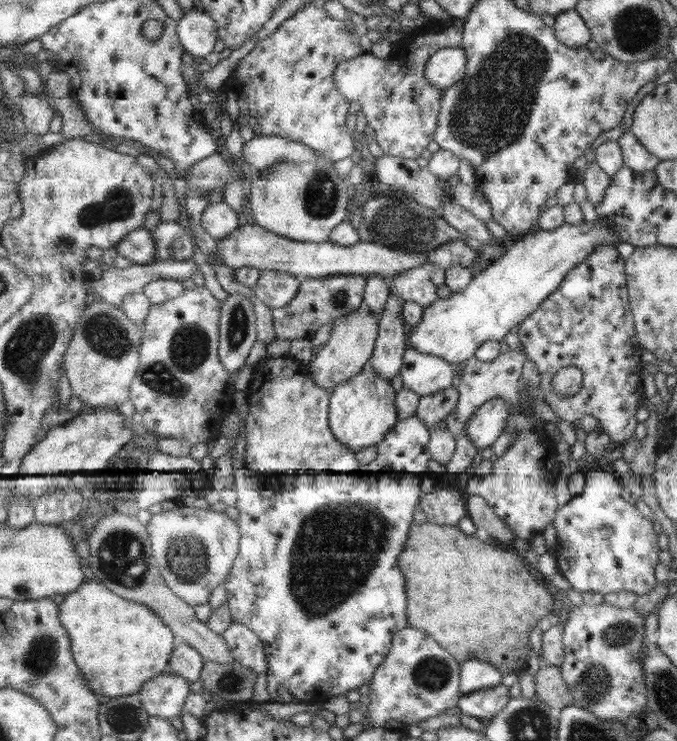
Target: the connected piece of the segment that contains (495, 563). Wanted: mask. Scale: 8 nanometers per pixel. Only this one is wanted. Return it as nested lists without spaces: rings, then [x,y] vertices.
[[[429,520],[412,524],[407,546],[400,556],[399,564],[407,579],[410,627],[429,633],[461,664],[481,660],[495,665],[503,674],[525,670],[531,648],[529,634],[540,619],[553,613],[554,603],[549,592],[527,572],[517,552],[496,548],[489,539],[481,541],[459,526],[435,524]]]

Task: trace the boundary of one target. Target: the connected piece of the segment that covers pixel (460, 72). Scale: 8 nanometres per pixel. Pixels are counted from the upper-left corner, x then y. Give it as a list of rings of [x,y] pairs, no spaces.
[[[462,47],[442,48],[426,64],[426,77],[437,88],[449,88],[467,72],[468,56]]]

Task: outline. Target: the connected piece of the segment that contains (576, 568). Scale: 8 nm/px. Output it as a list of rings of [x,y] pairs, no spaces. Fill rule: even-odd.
[[[587,470],[584,472],[584,485],[580,494],[560,506],[553,517],[555,529],[554,558],[560,575],[567,580],[569,587],[583,592],[617,593],[626,591],[633,595],[643,595],[659,583],[653,576],[653,568],[658,563],[657,537],[653,525],[632,504],[621,499],[621,485],[614,472]]]

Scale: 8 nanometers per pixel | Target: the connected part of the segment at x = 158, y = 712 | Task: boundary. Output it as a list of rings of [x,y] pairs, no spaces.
[[[168,672],[152,678],[138,692],[150,717],[163,719],[179,717],[190,694],[190,680]]]

